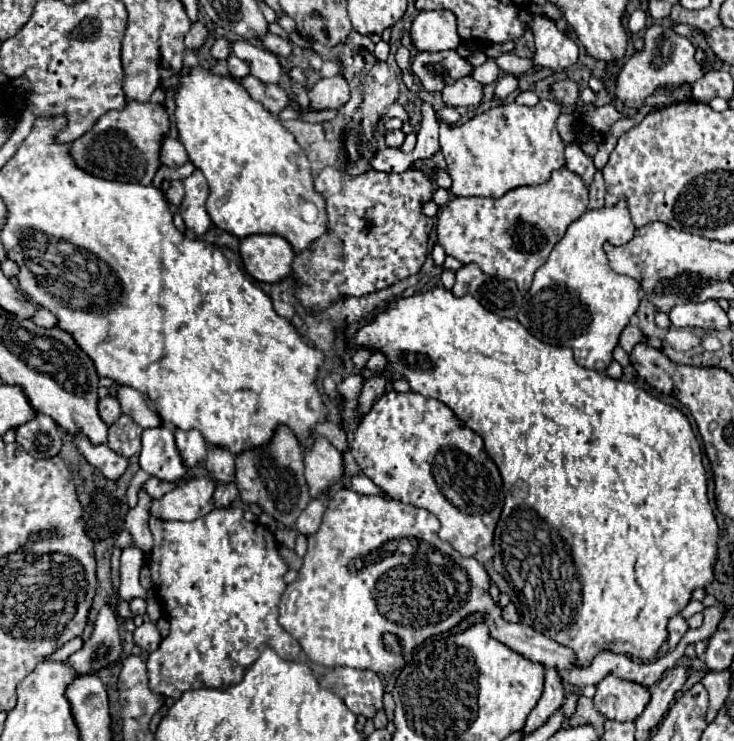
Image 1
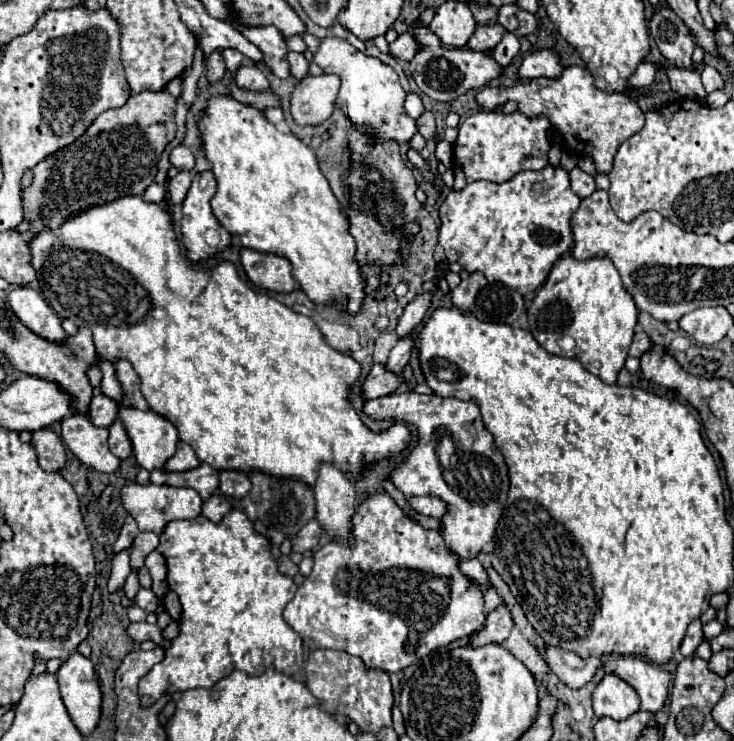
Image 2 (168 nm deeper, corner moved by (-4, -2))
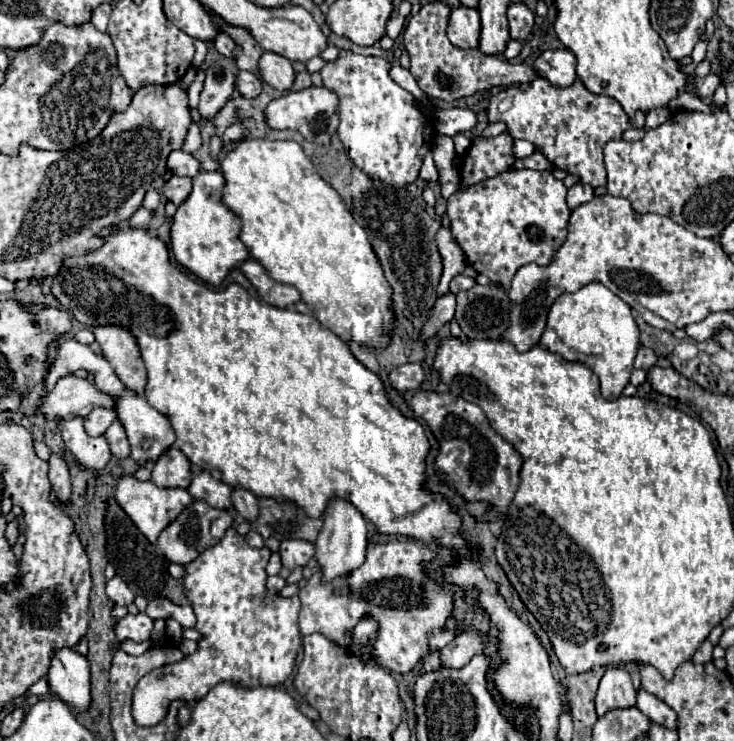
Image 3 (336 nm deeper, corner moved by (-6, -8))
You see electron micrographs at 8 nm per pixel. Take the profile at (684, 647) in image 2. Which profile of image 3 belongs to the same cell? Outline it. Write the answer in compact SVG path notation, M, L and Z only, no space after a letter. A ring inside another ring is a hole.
M706 640L698 650L696 650L696 654L694 654L694 658L692 658L692 662L694 664L704 664L704 662L712 662L712 650L714 650L714 646Z

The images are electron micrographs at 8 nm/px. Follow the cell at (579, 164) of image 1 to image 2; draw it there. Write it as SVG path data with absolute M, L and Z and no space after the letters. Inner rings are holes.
M574 168L570 172L570 184L572 184L572 190L580 196L580 198L586 198L590 196L594 190L596 190L596 184L594 184L594 176L586 174L582 168Z

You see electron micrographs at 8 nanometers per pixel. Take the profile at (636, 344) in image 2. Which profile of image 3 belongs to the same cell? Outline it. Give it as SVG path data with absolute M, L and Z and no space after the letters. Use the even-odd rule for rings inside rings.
M640 346L638 354L636 354L636 362L634 362L634 368L642 368L642 370L648 370L648 368L656 366L656 362L658 362L658 358L656 358L654 350Z

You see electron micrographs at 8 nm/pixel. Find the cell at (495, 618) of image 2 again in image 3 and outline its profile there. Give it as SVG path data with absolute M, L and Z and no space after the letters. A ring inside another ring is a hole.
M478 632L460 634L448 646L444 646L440 650L442 666L446 666L446 668L462 668L462 666L466 666L470 662L470 658L474 654L480 654L482 648L484 648L484 644L482 644L482 636Z

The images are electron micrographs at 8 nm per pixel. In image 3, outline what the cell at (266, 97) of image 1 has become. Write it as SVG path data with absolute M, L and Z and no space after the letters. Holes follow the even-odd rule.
M238 72L236 88L244 98L256 98L262 92L262 82L252 72Z

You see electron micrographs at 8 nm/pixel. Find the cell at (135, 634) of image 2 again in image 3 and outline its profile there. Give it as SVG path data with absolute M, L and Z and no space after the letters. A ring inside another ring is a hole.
M140 612L140 614L126 614L124 618L120 618L116 622L116 638L122 642L122 640L136 640L136 642L144 642L150 638L150 632L152 632L152 626L154 626L154 620Z

